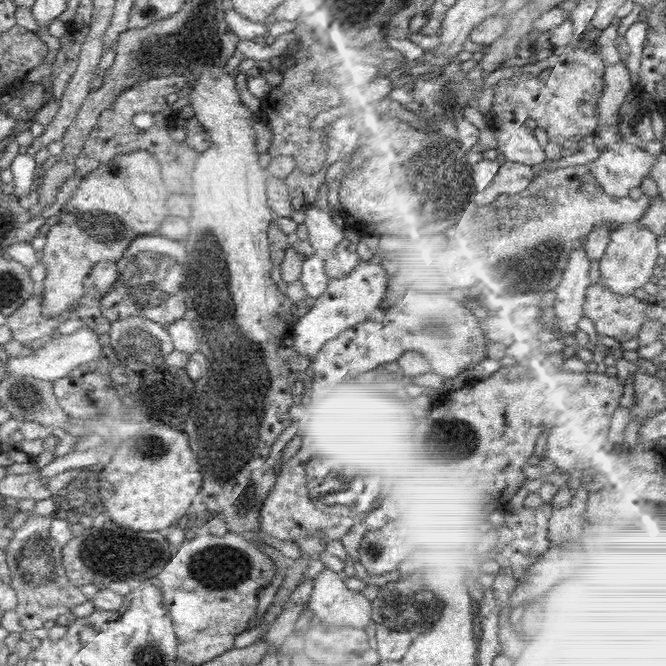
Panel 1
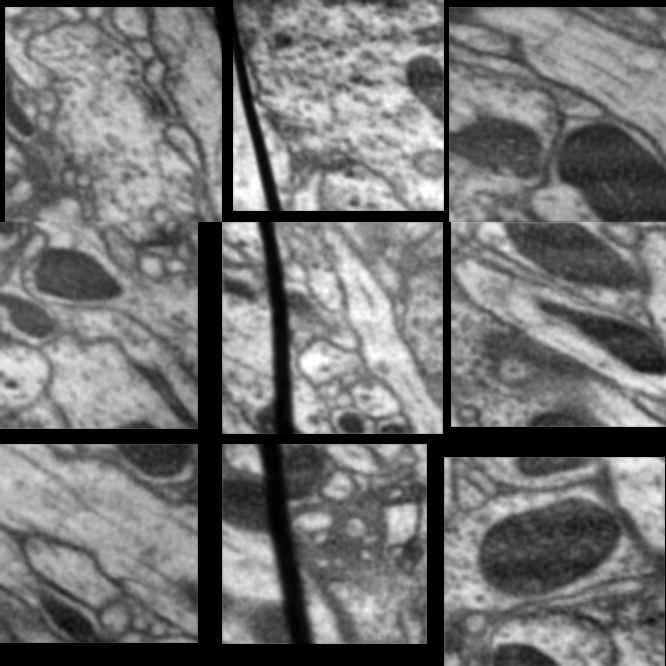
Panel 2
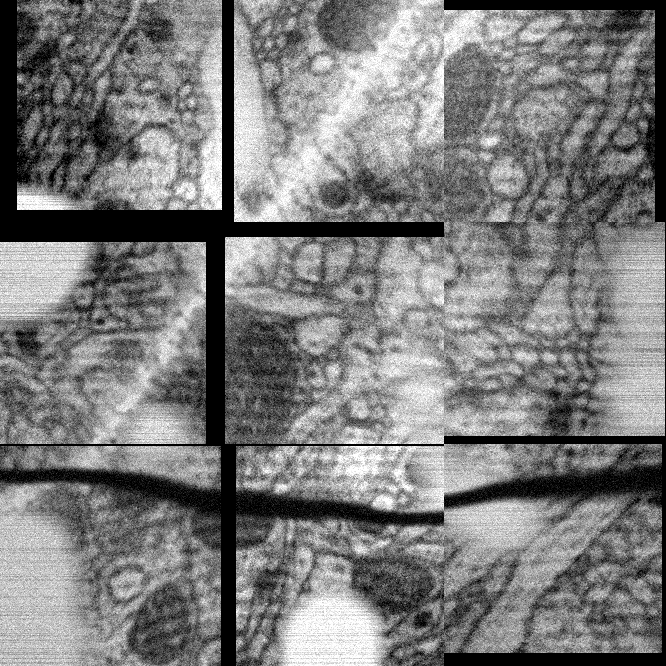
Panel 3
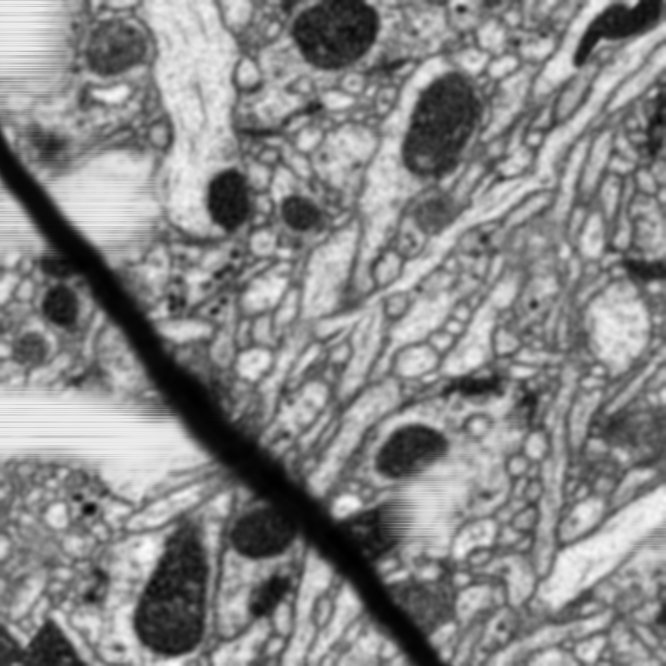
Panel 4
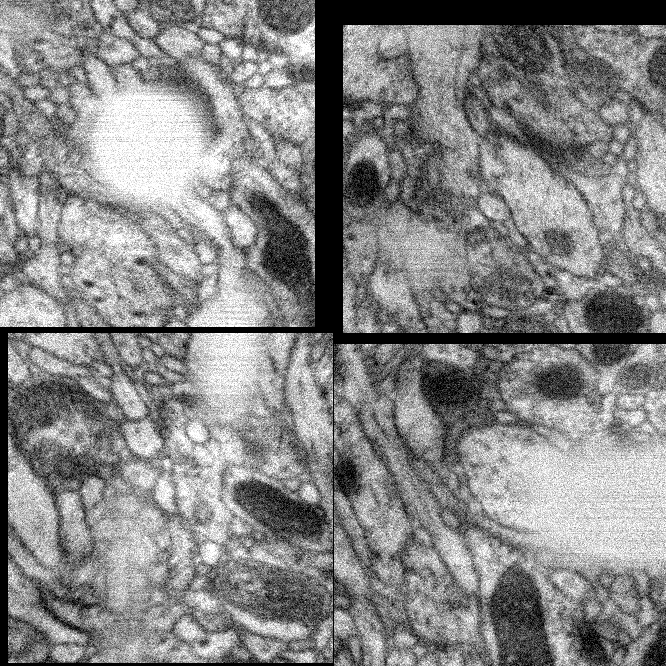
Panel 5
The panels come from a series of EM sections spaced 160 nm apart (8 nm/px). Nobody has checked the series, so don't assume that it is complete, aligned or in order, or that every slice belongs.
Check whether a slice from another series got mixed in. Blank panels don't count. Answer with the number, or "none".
2

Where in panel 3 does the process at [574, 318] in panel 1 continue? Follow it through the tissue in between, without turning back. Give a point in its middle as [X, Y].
[589, 274]

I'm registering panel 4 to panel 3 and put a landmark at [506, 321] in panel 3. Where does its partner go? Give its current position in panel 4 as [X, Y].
[490, 314]

